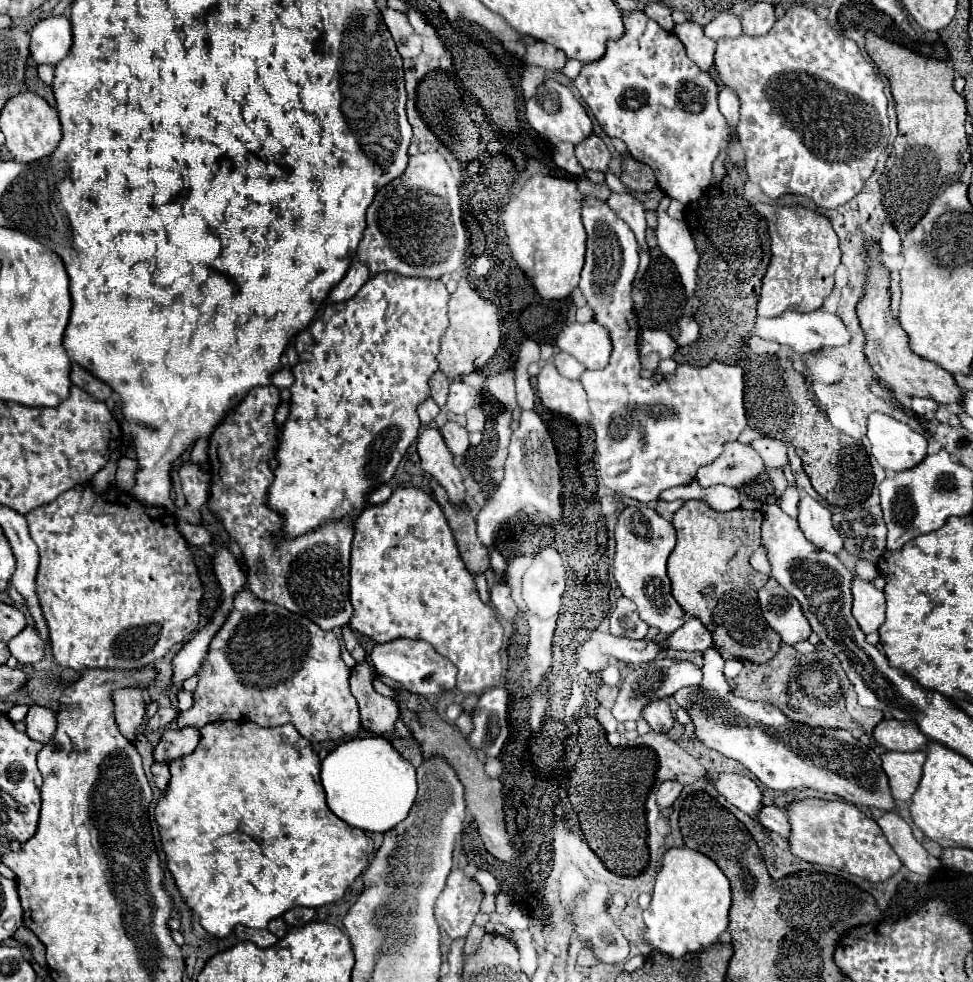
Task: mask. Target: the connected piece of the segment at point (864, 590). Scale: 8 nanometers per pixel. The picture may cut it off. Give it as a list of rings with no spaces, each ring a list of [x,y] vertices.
[[[854,579],[852,581],[852,615],[856,617],[864,633],[878,631],[884,623],[884,593],[878,591],[872,581]]]

